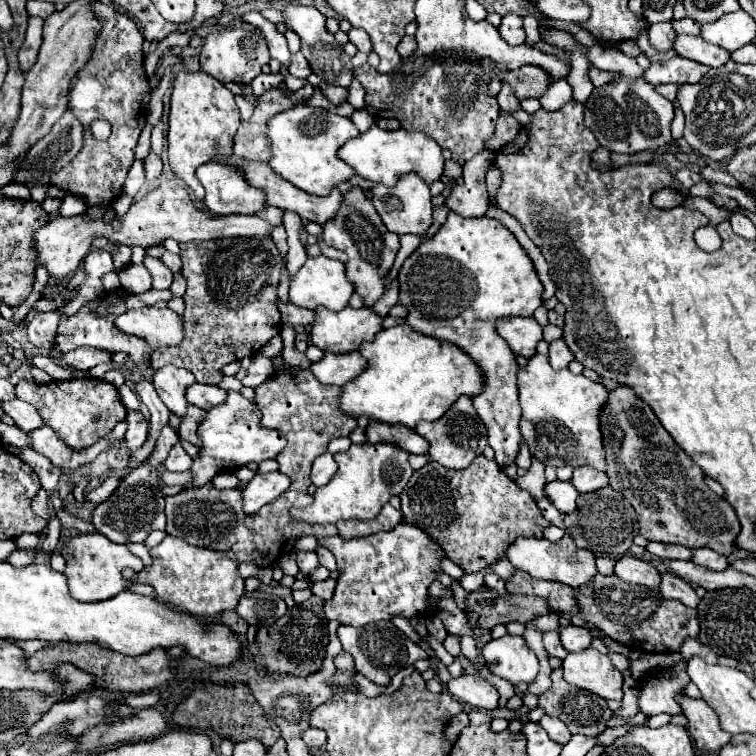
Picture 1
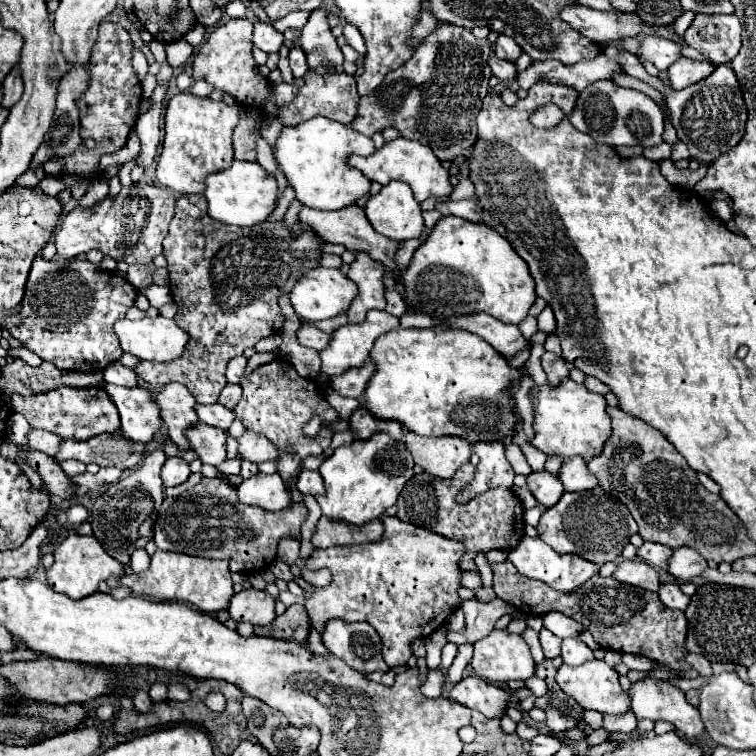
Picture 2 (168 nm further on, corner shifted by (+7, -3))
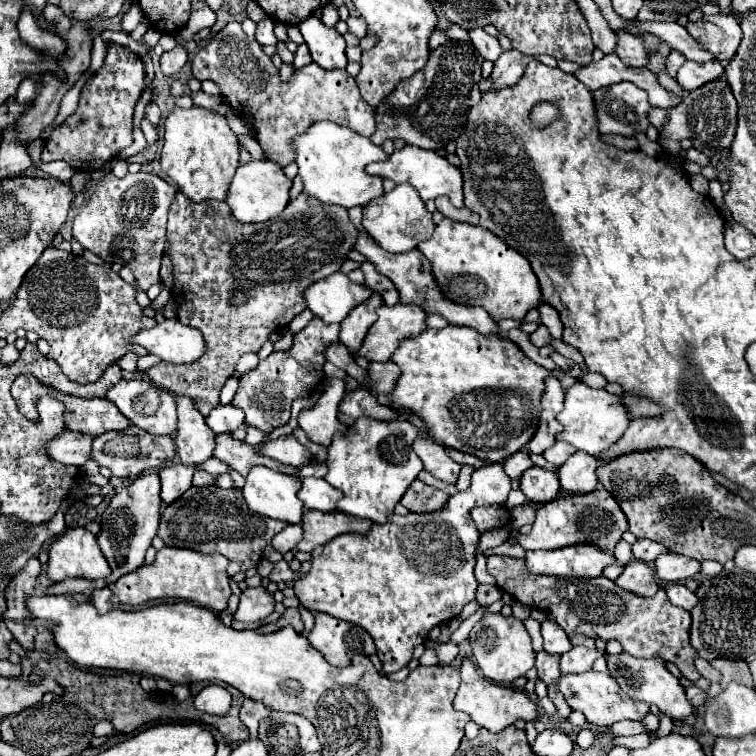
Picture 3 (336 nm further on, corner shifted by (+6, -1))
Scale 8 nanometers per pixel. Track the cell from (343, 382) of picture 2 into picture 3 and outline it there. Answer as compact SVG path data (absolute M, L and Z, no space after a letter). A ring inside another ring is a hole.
M393 361L371 363L367 371L369 371L371 389L379 395L391 393L391 389L395 389L395 381L399 379L399 373L401 373L401 369Z

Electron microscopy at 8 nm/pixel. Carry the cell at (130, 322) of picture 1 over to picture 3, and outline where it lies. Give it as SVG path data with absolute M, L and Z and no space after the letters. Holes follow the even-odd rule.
M165 319L153 329L139 331L133 339L149 353L175 365L197 361L207 351L203 335L193 327L181 325L177 319Z

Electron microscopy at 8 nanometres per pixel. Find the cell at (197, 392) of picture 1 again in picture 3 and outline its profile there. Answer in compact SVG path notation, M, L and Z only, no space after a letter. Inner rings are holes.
M219 405L209 413L207 425L217 435L219 433L233 433L237 427L243 425L243 411L233 405Z

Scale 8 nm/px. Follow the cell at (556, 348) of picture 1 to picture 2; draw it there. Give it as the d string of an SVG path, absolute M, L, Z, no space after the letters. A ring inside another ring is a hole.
M546 351L542 355L542 369L546 371L550 385L558 385L560 379L568 377L568 371L570 371L568 363L562 357L558 357L556 353L550 353L550 351Z

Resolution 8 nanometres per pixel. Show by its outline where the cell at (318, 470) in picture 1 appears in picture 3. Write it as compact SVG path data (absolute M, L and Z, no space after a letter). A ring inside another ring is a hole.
M307 477L307 479L303 479L303 487L297 493L297 497L303 501L303 505L307 509L335 511L337 501L339 501L339 497L343 497L343 493L339 493L339 489L331 487L325 479Z

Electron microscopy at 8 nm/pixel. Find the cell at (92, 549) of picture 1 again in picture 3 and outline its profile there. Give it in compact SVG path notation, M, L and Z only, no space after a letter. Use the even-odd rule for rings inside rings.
M69 527L49 545L47 577L55 583L65 577L99 579L109 573L111 567L97 545L97 537L85 527Z

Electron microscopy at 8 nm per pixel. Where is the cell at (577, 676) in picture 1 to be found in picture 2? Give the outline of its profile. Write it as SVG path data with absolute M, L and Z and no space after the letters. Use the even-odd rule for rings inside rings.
M592 659L592 661L578 665L578 667L562 665L558 669L556 683L560 685L560 689L566 695L574 697L582 709L596 709L600 713L626 713L630 709L630 699L622 697L622 687L618 683L618 677L620 675L612 667L608 667L604 661Z

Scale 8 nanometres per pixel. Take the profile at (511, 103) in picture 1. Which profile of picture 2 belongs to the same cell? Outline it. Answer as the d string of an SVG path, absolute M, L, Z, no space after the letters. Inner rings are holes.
M494 53L490 55L488 59L490 67L492 67L492 73L496 75L496 79L504 85L510 85L516 81L516 65L514 63L504 63L502 59L498 59Z

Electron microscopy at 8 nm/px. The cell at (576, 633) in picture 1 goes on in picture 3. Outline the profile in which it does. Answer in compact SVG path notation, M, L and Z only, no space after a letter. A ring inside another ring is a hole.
M573 647L571 651L561 655L561 673L585 673L593 667L593 661L601 653L597 649Z

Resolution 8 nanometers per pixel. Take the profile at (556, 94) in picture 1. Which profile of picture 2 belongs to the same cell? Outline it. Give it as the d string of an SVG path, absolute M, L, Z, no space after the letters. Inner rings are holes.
M606 47L604 53L608 59L618 61L620 67L628 75L642 79L644 83L660 89L660 93L664 95L666 105L670 109L672 125L678 133L678 139L682 143L686 143L690 157L696 159L698 163L712 163L714 159L718 159L718 155L728 153L732 147L736 147L742 141L742 135L746 133L748 111L746 111L746 105L742 99L742 87L740 87L738 77L734 75L734 69L730 65L718 65L710 77L706 77L686 89L676 91L676 89L664 85L660 77L648 75L646 69L642 67L642 63L638 63L634 53L628 53L618 47Z

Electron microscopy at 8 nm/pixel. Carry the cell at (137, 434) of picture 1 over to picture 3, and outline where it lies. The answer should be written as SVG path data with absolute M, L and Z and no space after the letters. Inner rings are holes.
M121 379L115 387L107 391L107 399L117 405L117 409L137 427L153 433L153 435L173 435L177 429L177 401L171 391L157 387L147 379L125 381Z

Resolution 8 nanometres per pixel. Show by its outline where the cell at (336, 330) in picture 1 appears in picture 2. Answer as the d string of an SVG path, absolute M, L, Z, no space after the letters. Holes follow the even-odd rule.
M368 311L364 323L346 323L332 333L326 349L320 351L322 371L340 375L350 367L360 367L368 361L372 343L398 327L398 317L386 311Z

